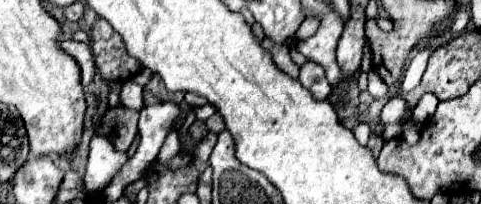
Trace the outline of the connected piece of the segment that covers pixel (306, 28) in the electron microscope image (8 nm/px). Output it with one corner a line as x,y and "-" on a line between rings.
308,17
308,19
304,19
304,23
302,23
300,29
296,31
296,39
298,39
298,41
308,39
318,27
320,27
320,21
318,21
316,17

